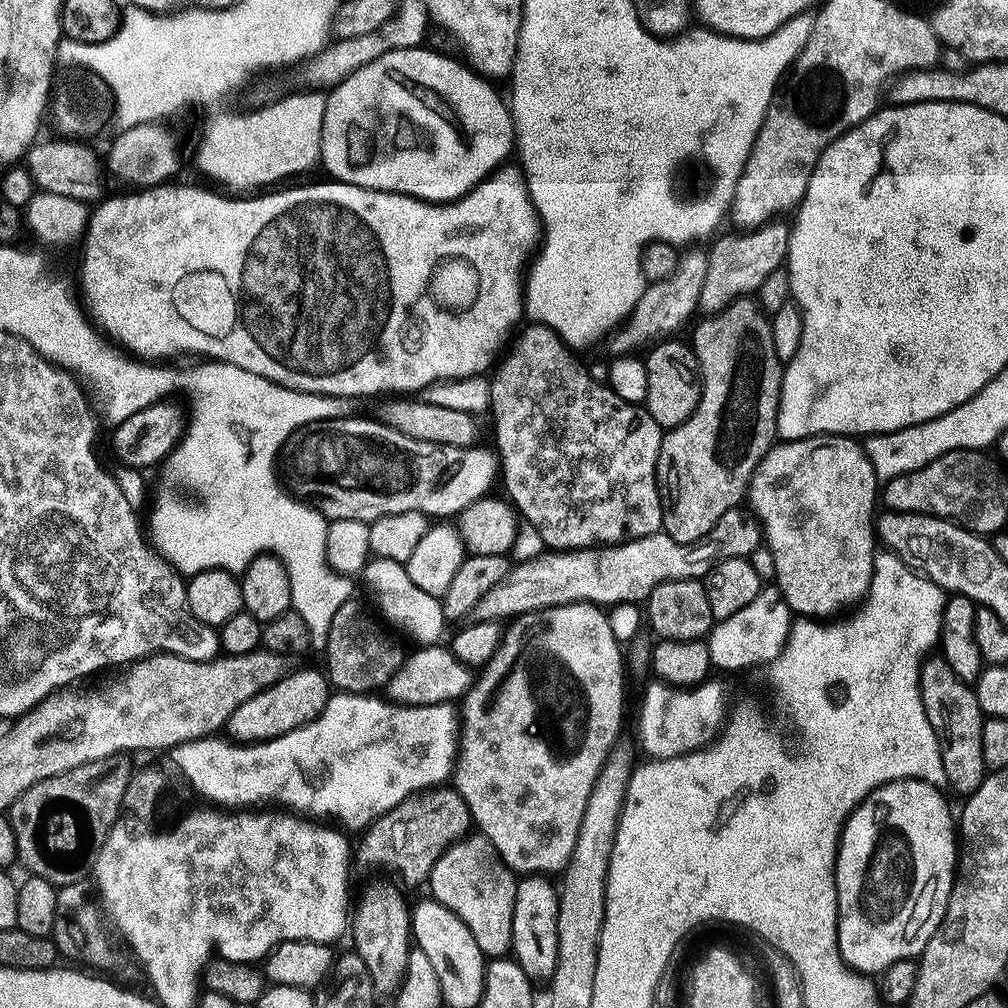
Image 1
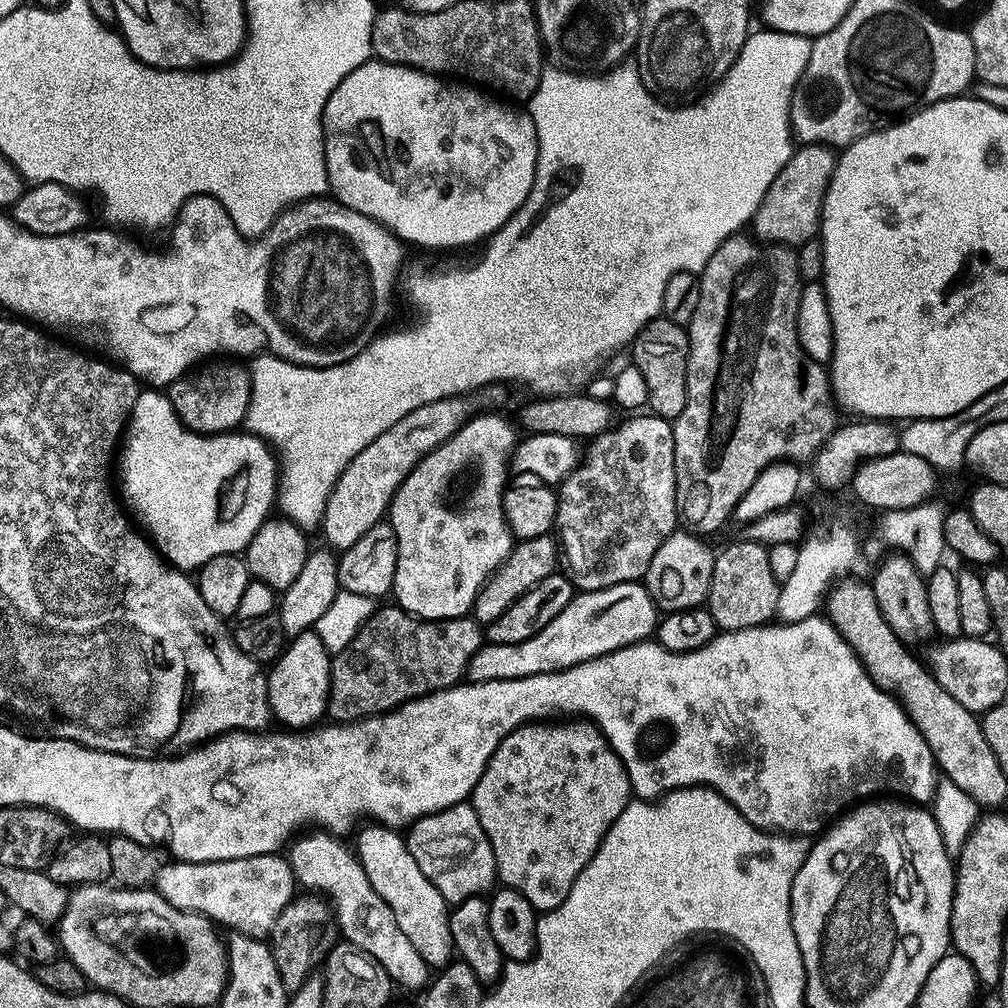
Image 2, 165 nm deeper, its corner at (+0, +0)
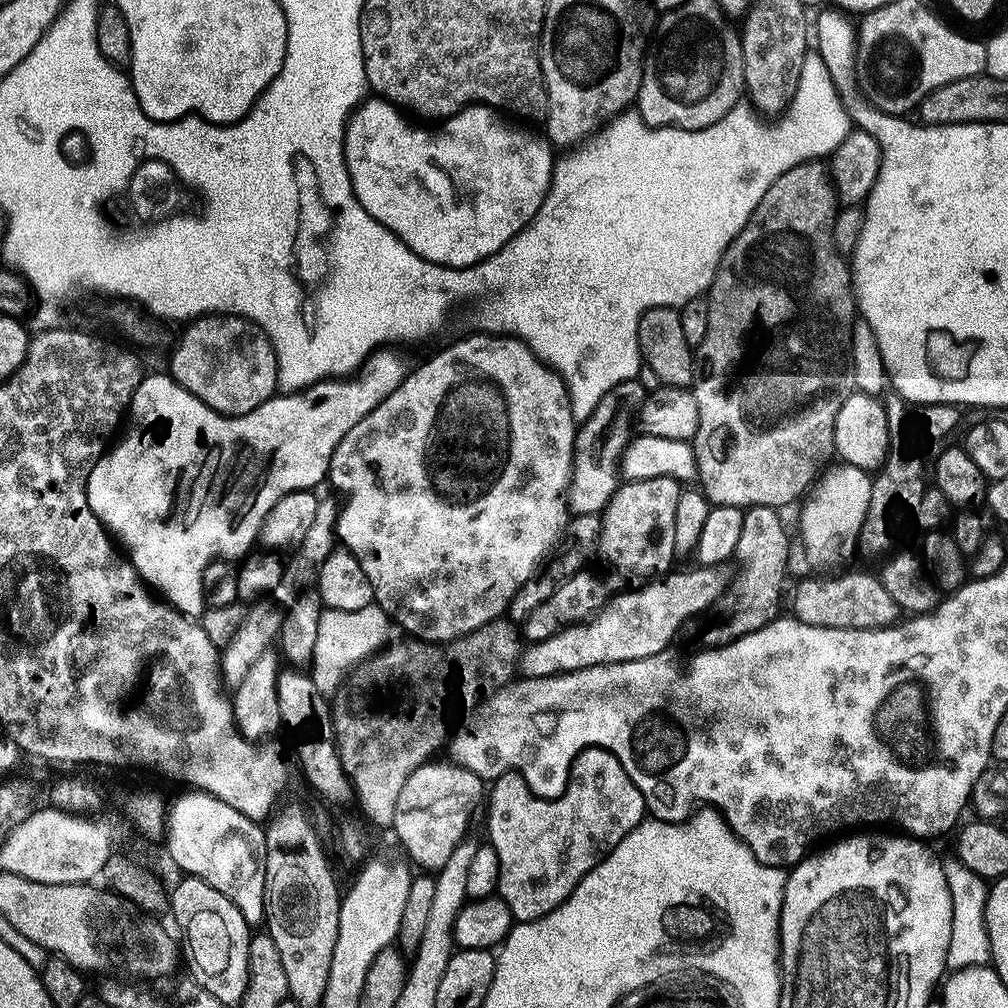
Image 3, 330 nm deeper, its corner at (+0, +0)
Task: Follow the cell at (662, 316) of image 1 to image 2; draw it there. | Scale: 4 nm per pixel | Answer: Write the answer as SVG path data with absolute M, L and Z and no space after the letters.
M490 384L479 393L480 404L475 395L453 396L451 400L439 400L433 404L422 406L414 410L398 426L386 430L382 438L370 442L354 462L348 464L348 469L342 474L342 478L336 483L336 489L330 494L330 502L326 506L322 533L328 539L327 547L343 554L349 552L358 541L370 530L374 530L389 515L392 507L392 499L398 494L398 490L410 478L410 474L422 461L434 450L438 450L458 430L462 430L465 424L484 410L500 410L508 400L507 387L504 384Z

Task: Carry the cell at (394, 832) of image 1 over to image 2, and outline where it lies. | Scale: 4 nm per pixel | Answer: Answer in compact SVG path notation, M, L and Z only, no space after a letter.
M300 898L291 904L276 923L270 937L270 947L274 954L274 962L278 966L278 974L284 985L288 987L289 993L292 994L302 990L302 986L306 986L306 982L313 979L315 972L312 971L316 967L317 969L321 967L322 958L327 957L330 951L329 945L333 943L333 909L323 899L308 899L312 900Z

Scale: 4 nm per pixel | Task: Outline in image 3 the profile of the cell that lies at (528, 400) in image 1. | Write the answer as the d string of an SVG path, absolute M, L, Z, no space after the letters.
M670 478L653 480L633 480L625 483L608 503L602 513L599 555L612 568L617 568L624 576L648 576L644 578L663 578L673 571L672 563L678 559L674 522L678 518L678 498L682 485Z

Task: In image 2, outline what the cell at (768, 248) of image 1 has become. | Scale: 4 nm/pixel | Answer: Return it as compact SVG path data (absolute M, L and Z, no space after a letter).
M803 145L797 149L756 212L752 223L753 235L761 243L791 248L801 248L806 242L817 239L823 220L825 196L837 159L837 155L824 145Z

